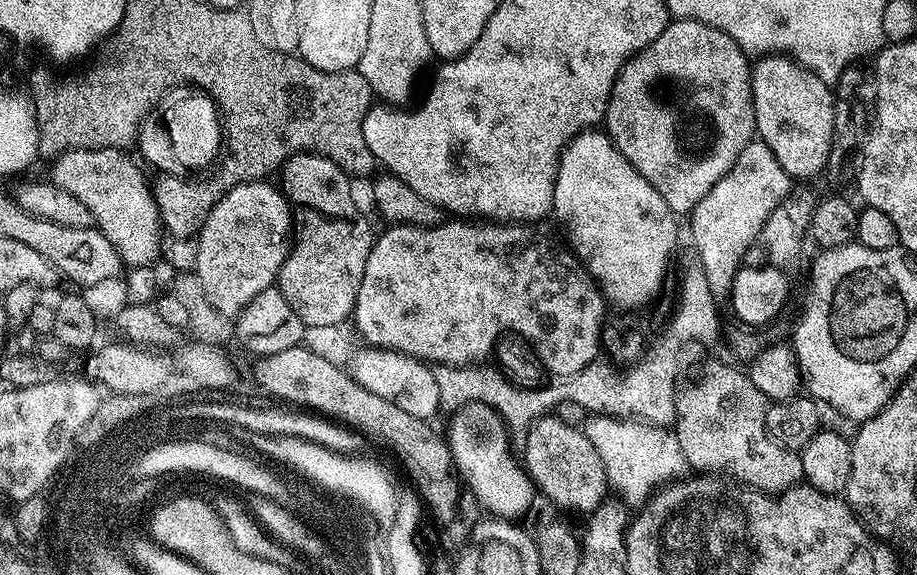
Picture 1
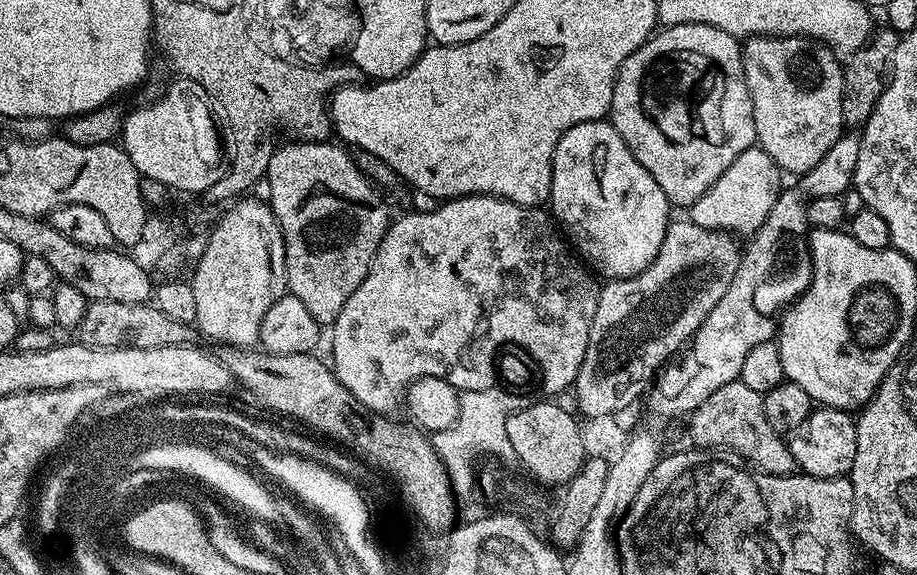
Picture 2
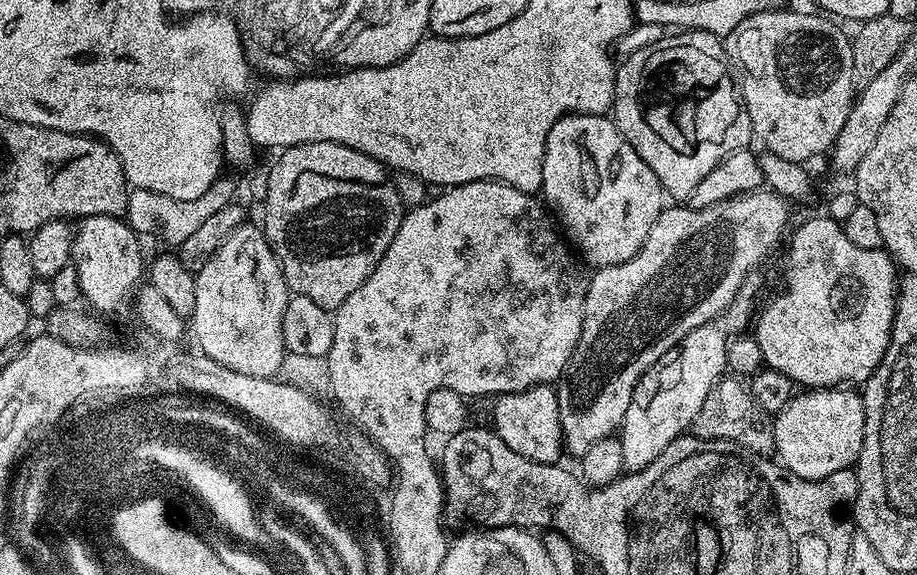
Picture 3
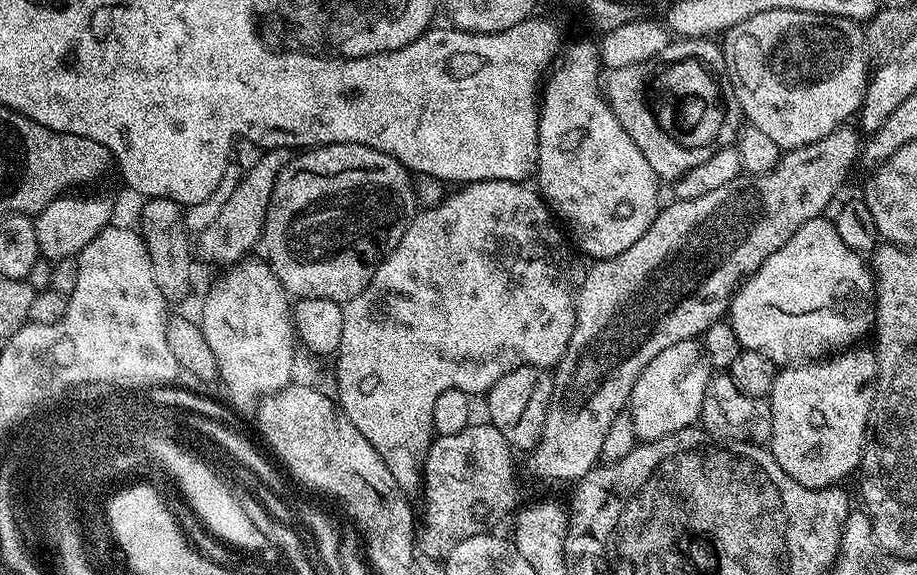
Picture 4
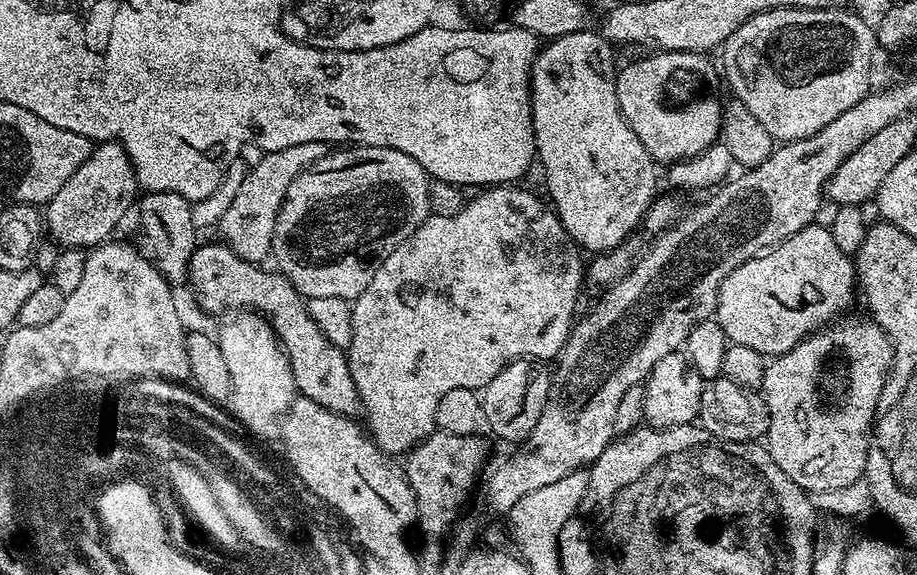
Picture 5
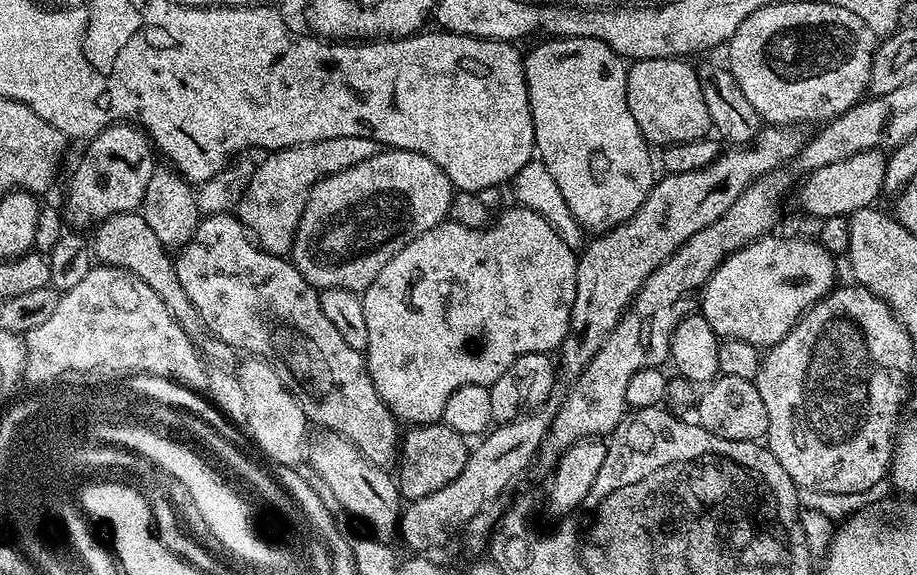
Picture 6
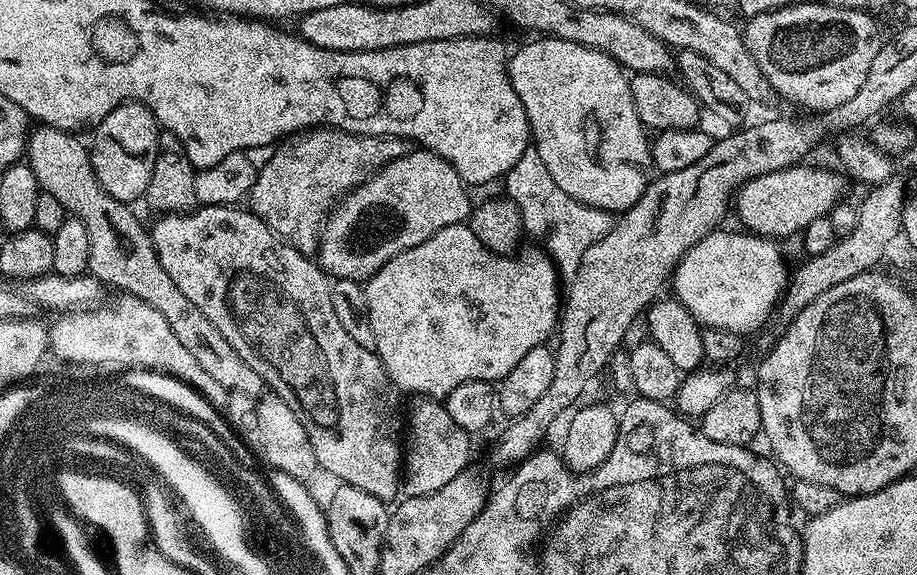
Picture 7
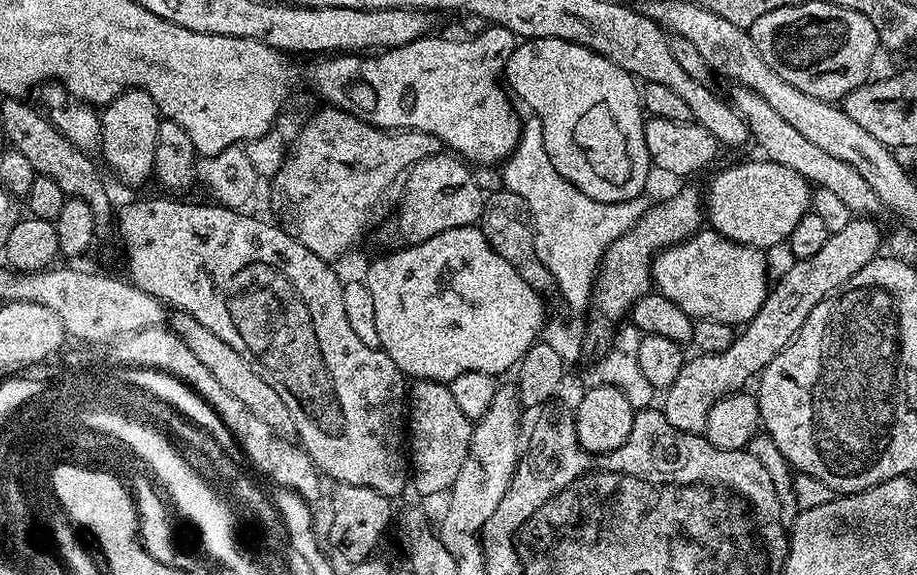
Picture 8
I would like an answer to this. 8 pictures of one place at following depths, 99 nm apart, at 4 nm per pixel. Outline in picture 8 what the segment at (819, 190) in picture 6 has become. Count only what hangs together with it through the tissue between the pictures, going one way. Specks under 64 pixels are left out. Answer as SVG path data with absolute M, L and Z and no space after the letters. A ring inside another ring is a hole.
M767 158L759 159L736 164L733 168L724 168L709 182L708 192L706 188L706 220L711 231L719 232L728 240L765 250L775 243L787 241L790 230L794 230L794 226L798 226L798 221L810 211L812 188L808 180L802 178L802 174L790 170L790 166L782 166Z

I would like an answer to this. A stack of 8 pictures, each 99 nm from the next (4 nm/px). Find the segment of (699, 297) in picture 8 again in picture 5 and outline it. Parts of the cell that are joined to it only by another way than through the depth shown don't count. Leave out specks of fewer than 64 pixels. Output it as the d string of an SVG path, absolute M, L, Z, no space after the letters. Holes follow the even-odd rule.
M816 223L807 224L798 234L786 238L781 244L738 266L722 282L714 319L722 326L729 341L758 350L765 358L786 354L798 342L802 342L818 328L835 321L852 304L852 295L858 292L856 265L834 243L831 228Z

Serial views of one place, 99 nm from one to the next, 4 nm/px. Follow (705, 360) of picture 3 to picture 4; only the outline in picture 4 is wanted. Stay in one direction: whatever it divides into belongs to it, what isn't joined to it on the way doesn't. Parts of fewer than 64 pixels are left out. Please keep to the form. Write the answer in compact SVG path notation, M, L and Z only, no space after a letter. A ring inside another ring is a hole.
M699 339L674 342L674 346L662 350L662 354L655 358L650 358L634 382L634 390L626 409L632 415L633 432L637 441L666 438L678 430L693 427L700 419L702 398L713 375L713 366Z

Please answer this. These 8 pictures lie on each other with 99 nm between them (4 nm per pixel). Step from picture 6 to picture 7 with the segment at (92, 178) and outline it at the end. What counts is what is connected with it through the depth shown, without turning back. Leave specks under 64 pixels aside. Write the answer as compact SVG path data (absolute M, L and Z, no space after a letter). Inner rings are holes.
M122 102L114 110L110 110L110 114L106 114L106 118L101 124L97 124L94 129L96 141L91 141L90 151L92 153L92 165L94 166L94 174L98 178L98 182L107 190L116 200L125 202L133 202L145 195L150 186L150 174L154 174L154 162L158 158L158 150L160 149L160 133L162 129L156 121L156 115L144 104L135 102Z

